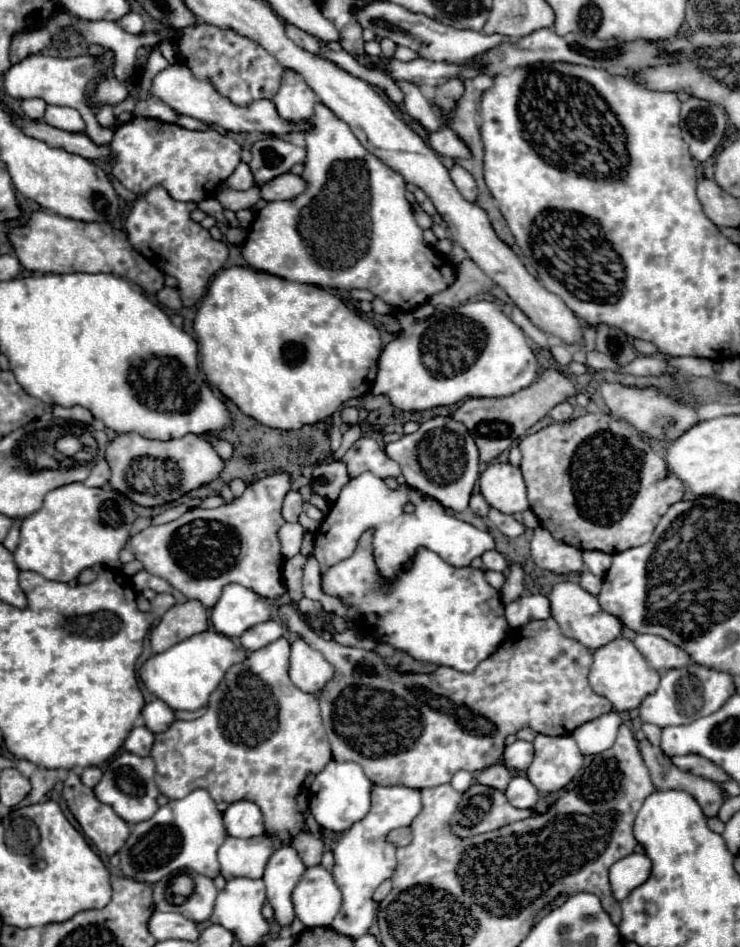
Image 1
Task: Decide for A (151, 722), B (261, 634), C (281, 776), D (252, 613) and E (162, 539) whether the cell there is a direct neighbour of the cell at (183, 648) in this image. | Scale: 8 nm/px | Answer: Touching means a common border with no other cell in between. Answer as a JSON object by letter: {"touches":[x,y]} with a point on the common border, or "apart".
{"A":{"touches":[164,702]},"B":{"touches":[242,646]},"C":{"touches":[222,678]},"D":{"touches":[223,633]},"E":"apart"}

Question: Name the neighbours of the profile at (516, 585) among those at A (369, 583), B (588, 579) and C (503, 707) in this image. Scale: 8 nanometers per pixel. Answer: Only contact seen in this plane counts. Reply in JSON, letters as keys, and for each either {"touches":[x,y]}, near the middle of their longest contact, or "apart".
{"A":{"touches":[500,597]},"B":"apart","C":"apart"}

